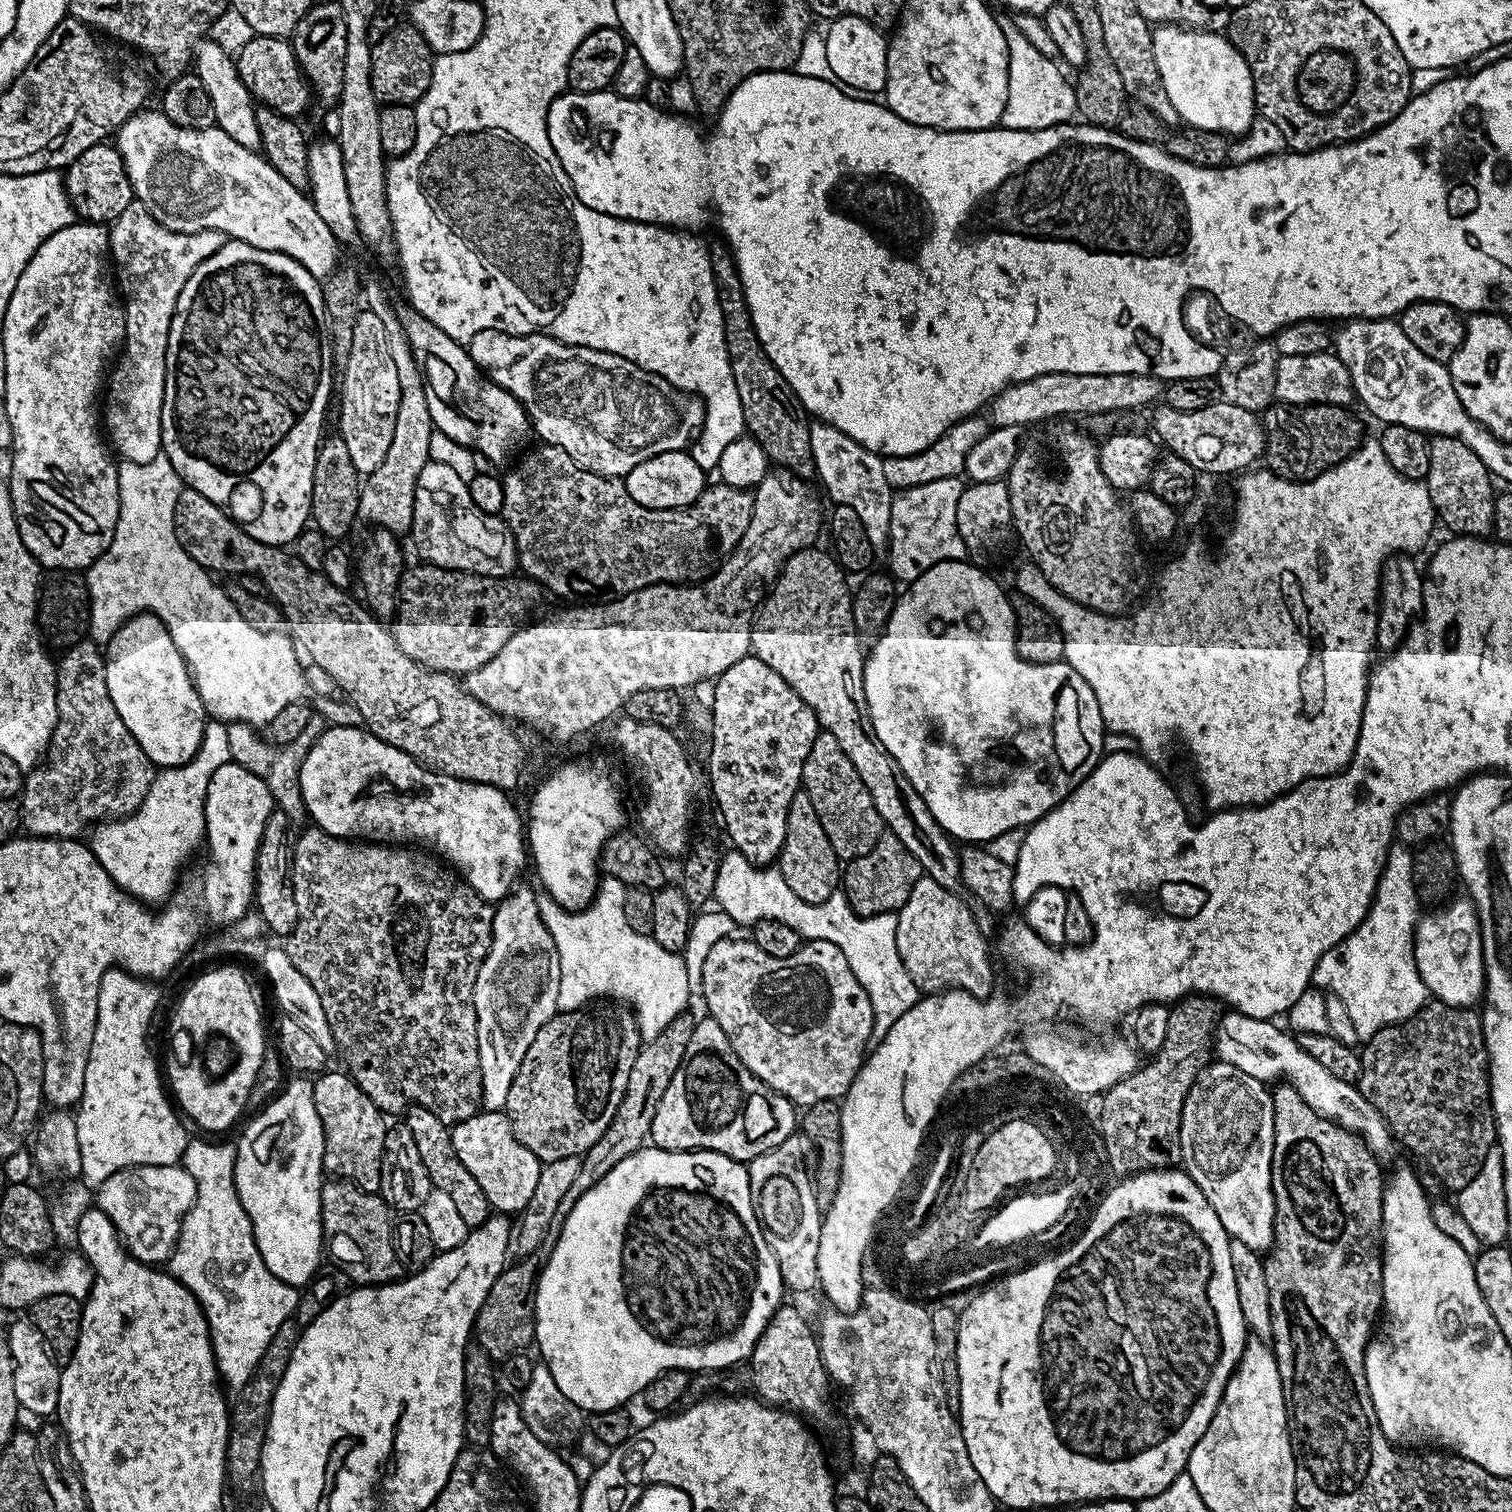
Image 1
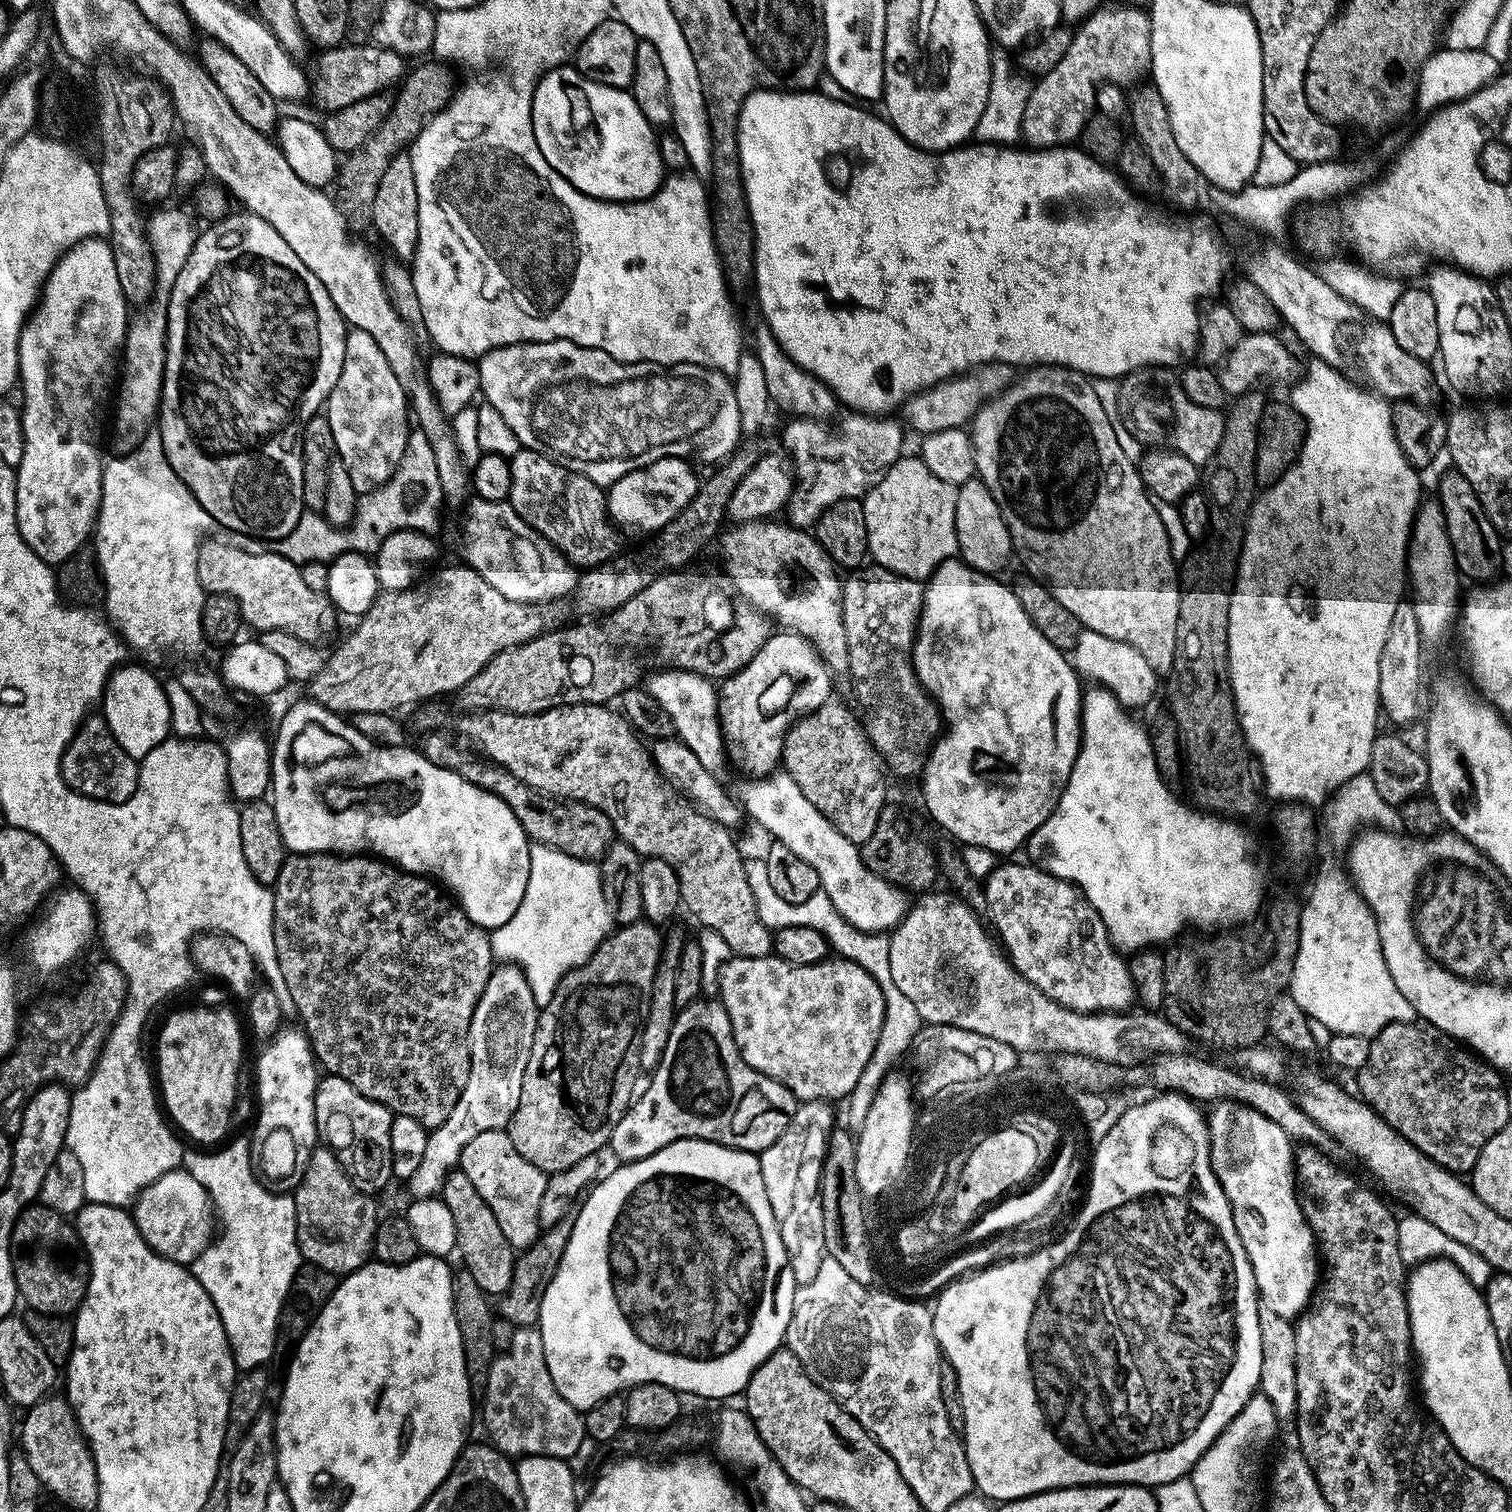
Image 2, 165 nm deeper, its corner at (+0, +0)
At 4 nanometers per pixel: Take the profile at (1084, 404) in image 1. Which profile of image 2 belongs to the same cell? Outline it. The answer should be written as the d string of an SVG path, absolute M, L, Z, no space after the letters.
M981 364L980 367L973 368L967 374L944 380L935 387L928 388L927 391L920 392L917 396L912 396L902 406L905 420L903 423L909 429L912 427L914 431L920 432L919 434L964 428L985 404L995 400L1000 393L1008 391L1014 383L1014 376L1008 372L1011 371L1009 365L1006 364Z

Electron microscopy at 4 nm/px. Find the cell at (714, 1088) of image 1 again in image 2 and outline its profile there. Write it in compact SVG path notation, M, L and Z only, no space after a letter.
M698 998L693 1004L687 1004L677 1011L670 1030L670 1042L666 1042L660 1064L651 1076L648 1089L633 1099L628 1111L612 1131L610 1149L617 1156L617 1161L641 1160L670 1146L675 1140L709 1140L715 1144L725 1144L728 1148L759 1154L784 1133L786 1126L790 1126L798 1107L796 1095L786 1090L786 1086L754 1070L744 1061L734 1042L730 1018L724 1005L716 998Z

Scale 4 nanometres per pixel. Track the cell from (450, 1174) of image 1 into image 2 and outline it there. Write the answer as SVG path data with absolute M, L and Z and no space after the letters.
M459 1170L449 1172L447 1178L444 1179L442 1199L446 1206L450 1206L450 1215L454 1218L456 1252L458 1257L460 1256L461 1262L464 1263L461 1264L463 1271L468 1272L470 1278L474 1278L474 1282L478 1282L478 1286L482 1286L482 1290L489 1298L498 1298L510 1286L517 1253L510 1246L510 1242L506 1242L506 1234L502 1234L502 1229L498 1226L498 1218L494 1218L494 1210L490 1210L490 1206L486 1206L486 1198L482 1198L482 1194L478 1194L478 1190L474 1190L474 1182L470 1182L470 1178L466 1178L466 1174Z

